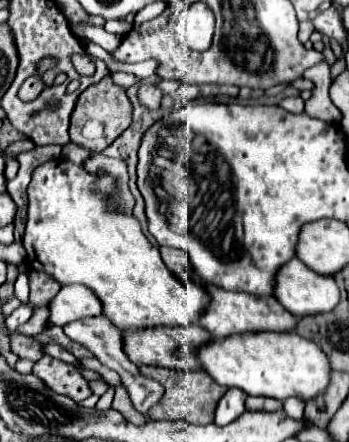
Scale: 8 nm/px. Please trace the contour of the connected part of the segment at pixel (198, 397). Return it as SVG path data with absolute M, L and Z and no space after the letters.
M140 367L140 373L158 381L166 389L162 401L150 409L150 415L154 419L166 419L166 421L184 419L194 425L214 423L214 411L216 411L220 397L226 393L226 387L222 387L214 379L210 379L208 373L204 373L204 371L176 371L176 369L162 369L162 367Z

